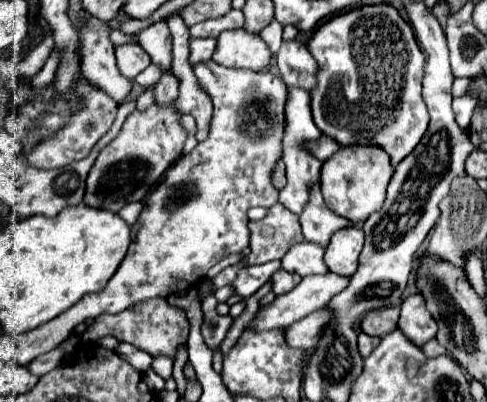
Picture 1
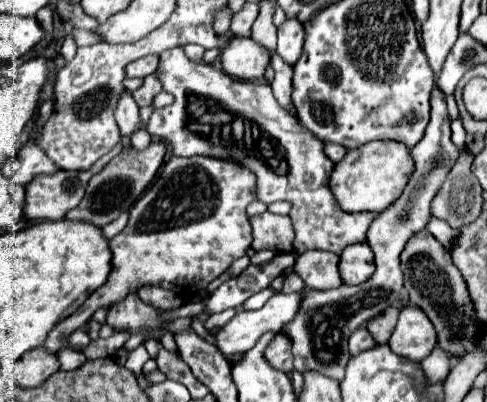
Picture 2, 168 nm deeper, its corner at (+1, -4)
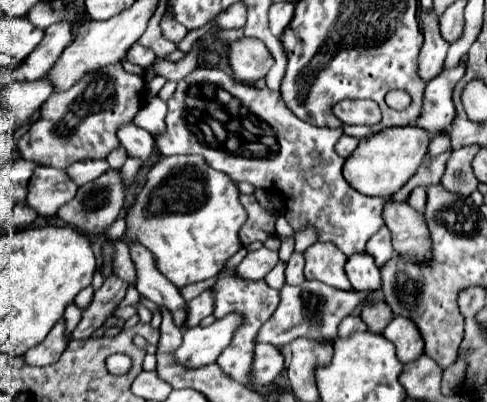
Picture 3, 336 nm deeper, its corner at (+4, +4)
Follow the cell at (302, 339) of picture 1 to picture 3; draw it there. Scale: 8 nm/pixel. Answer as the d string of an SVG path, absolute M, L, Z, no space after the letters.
M257 344L253 362L253 376L257 384L273 382L283 370L283 360L285 360L283 354L273 344Z

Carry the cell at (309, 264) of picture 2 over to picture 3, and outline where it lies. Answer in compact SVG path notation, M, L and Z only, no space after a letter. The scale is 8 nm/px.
M313 244L305 250L305 278L319 280L329 286L351 290L351 284L343 272L347 256L335 248L335 244Z

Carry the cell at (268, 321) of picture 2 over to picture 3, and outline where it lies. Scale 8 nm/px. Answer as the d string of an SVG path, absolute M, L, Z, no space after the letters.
M231 312L211 326L195 326L183 332L183 344L175 352L177 362L199 368L205 364L213 364L217 356L233 342L237 328L243 324L243 316L239 312Z

